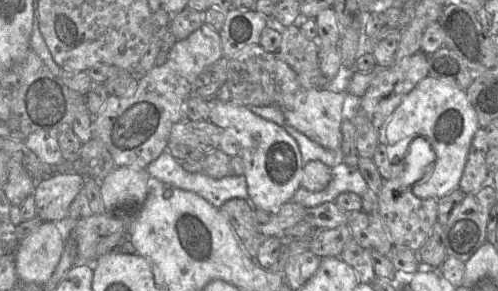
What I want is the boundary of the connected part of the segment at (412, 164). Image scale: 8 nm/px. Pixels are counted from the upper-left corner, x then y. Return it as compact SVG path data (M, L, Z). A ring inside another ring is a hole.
M421 136L415 138L410 143L405 156L404 185L412 186L413 183L421 179L425 173L430 172L435 160L436 154L429 142Z

